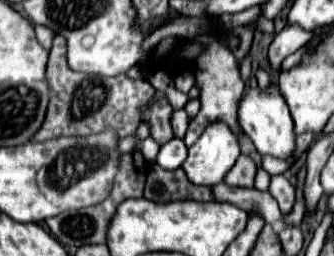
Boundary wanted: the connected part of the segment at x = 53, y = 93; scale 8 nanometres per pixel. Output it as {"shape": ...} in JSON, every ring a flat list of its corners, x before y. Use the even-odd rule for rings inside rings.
{"shape":[[54,35,46,81,50,89,50,103,46,119,32,141,48,141,56,137,88,137,106,129,124,131,124,137,134,133,140,121,136,121,136,109,154,97,154,87,146,79,128,79,126,75,118,77,92,77,86,73,72,73,64,57,64,37]]}

